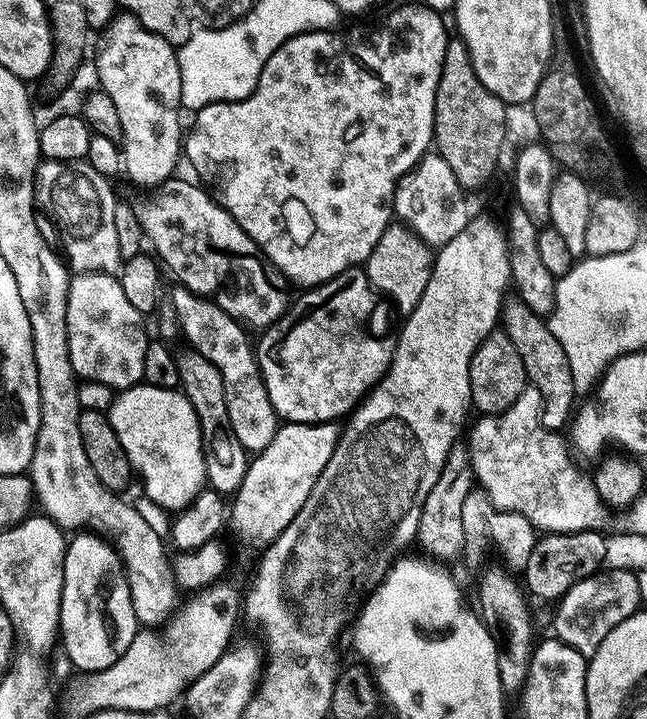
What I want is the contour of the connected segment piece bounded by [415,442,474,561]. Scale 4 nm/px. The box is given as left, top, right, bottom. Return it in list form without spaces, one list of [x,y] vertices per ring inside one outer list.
[[[457,442],[442,466],[442,474],[438,474],[438,482],[434,482],[434,490],[430,490],[430,494],[426,494],[426,502],[422,506],[422,514],[418,518],[415,543],[420,544],[422,551],[429,552],[429,554],[424,554],[429,557],[437,556],[437,558],[432,558],[440,561],[448,560],[451,556],[465,551],[466,534],[462,531],[462,505],[466,503],[466,494],[470,494],[472,491],[474,491],[474,477],[469,451],[463,443]]]

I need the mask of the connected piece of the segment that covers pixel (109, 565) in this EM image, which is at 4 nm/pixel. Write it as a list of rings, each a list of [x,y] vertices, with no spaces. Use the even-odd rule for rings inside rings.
[[[76,534],[67,541],[64,550],[64,581],[62,602],[58,606],[58,640],[64,643],[64,652],[76,670],[92,672],[106,670],[126,654],[127,648],[138,631],[134,614],[133,585],[126,571],[121,553],[107,539],[96,534]]]

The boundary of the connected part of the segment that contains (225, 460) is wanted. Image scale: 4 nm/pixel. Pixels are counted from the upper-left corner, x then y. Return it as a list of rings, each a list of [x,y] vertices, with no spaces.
[[[191,350],[177,351],[175,360],[179,387],[190,402],[190,406],[194,406],[194,414],[200,423],[200,437],[204,443],[204,474],[207,487],[223,494],[234,494],[242,486],[242,478],[248,469],[250,456],[244,451],[242,442],[238,442],[234,430],[230,426],[230,413],[226,411],[226,386],[222,382],[222,374],[218,374],[218,366],[214,366],[214,362],[210,362],[202,354]]]

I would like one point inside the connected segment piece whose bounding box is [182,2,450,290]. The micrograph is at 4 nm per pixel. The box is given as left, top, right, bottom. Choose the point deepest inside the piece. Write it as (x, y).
(307, 164)

